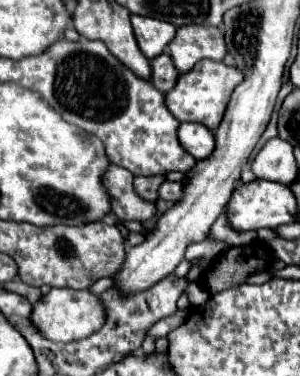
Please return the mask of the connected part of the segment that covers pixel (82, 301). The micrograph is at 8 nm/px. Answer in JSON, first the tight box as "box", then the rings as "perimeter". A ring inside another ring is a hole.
{"box":[32,288,104,342],"perimeter":[[[52,288],[46,296],[42,296],[32,310],[34,326],[54,342],[72,342],[94,334],[104,326],[104,306],[100,306],[100,296],[88,290],[66,290],[66,288]]]}

